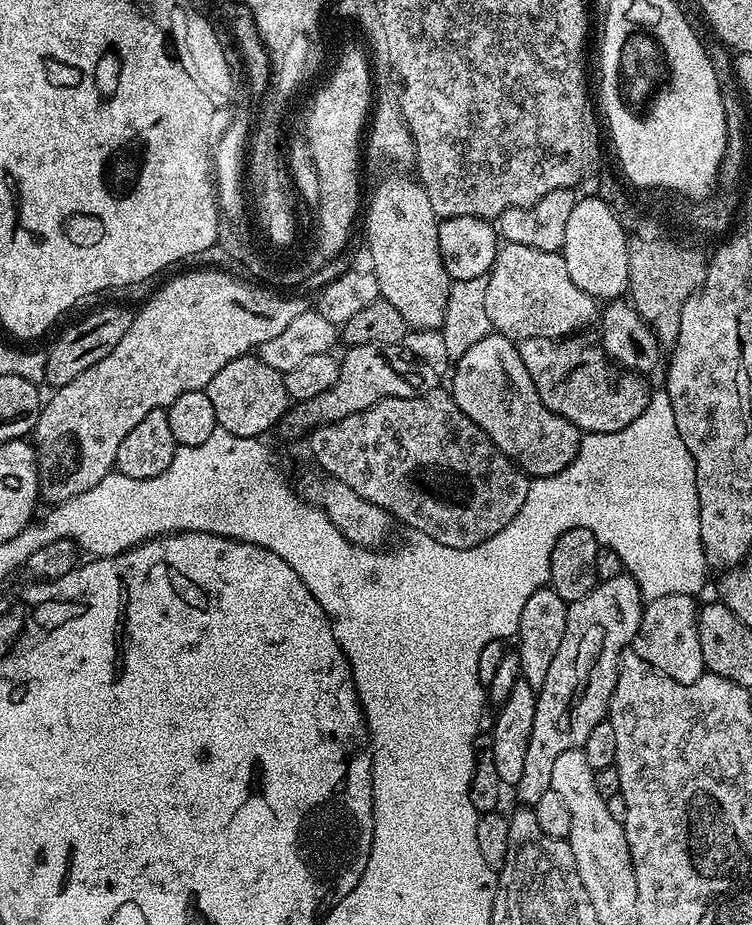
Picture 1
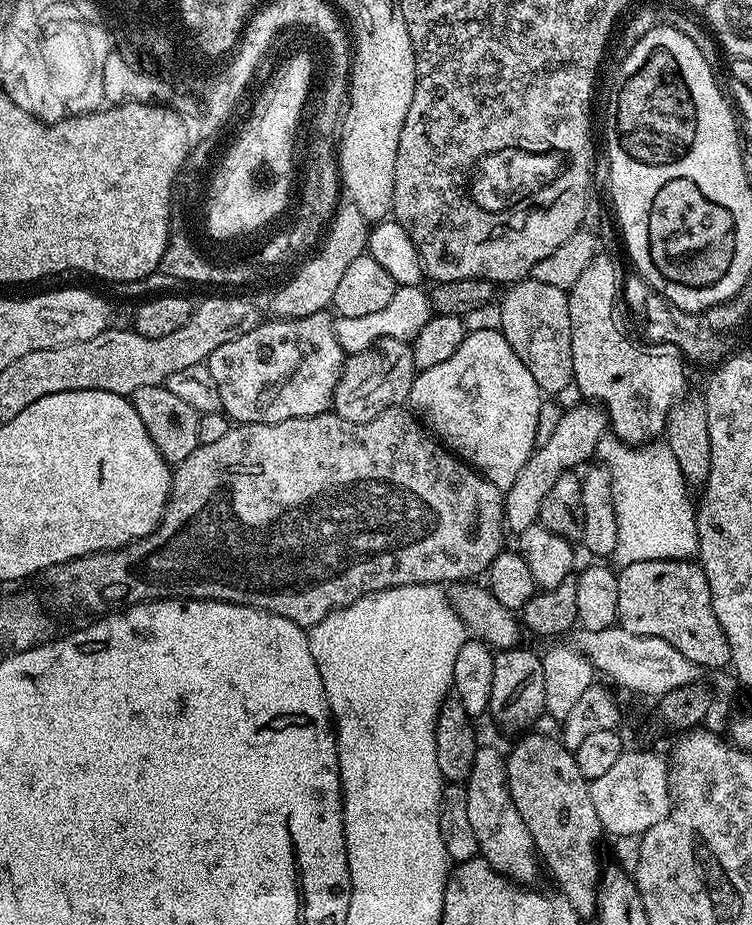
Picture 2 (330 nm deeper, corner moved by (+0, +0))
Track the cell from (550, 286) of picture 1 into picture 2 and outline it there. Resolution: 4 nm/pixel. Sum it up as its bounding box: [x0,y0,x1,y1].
[499,278,574,393]

